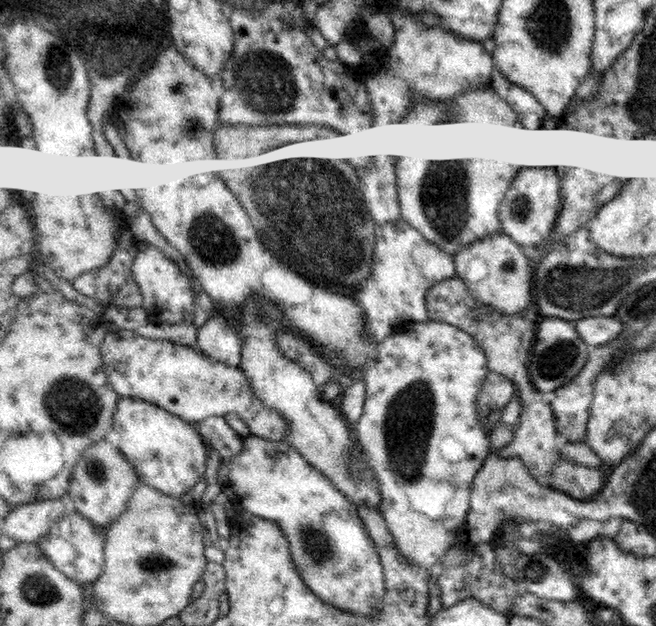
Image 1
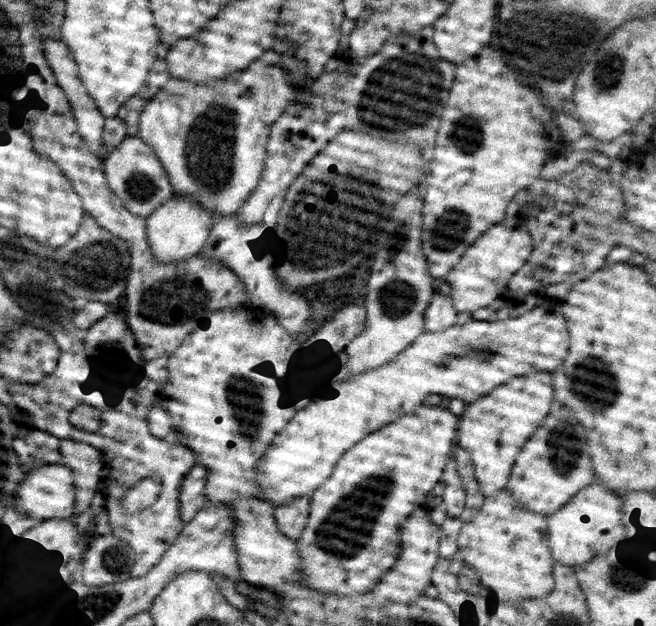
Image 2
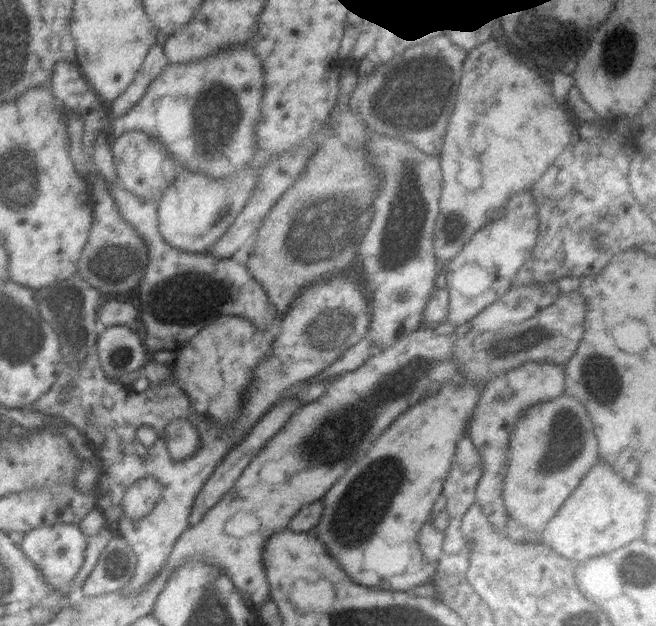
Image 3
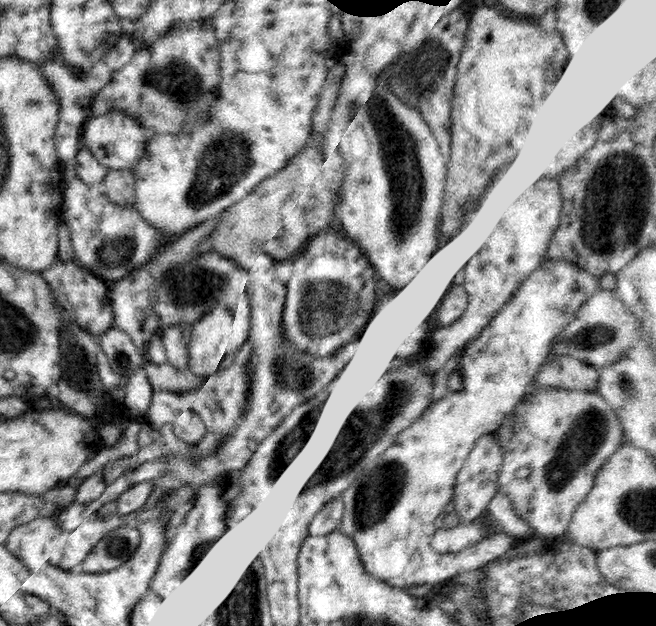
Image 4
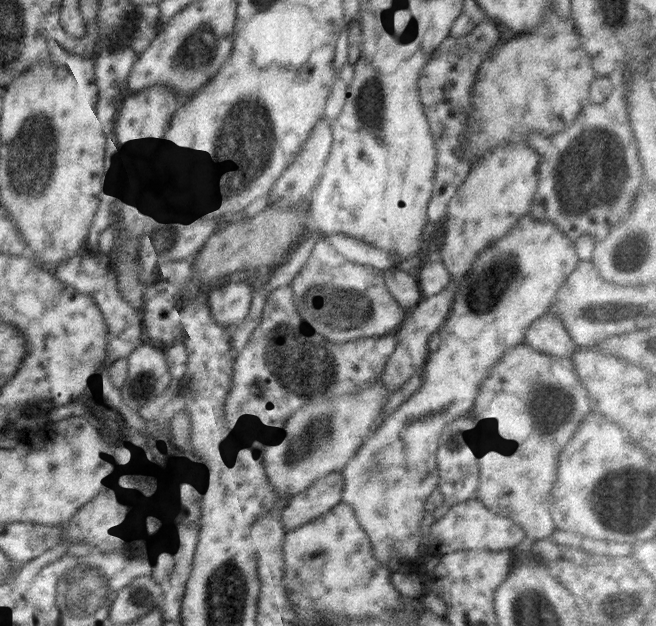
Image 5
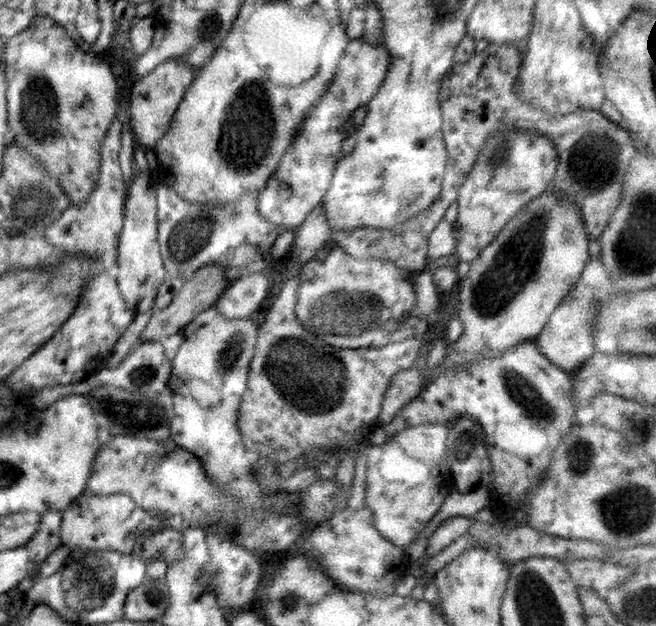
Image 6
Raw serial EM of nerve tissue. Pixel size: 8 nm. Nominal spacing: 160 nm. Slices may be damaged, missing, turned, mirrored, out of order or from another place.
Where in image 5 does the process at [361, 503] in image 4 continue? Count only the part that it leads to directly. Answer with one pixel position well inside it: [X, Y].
[388, 482]

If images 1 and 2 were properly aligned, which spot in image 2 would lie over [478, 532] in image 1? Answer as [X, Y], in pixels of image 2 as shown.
[177, 518]

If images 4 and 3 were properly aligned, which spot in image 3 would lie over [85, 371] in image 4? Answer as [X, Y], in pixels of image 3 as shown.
[89, 377]

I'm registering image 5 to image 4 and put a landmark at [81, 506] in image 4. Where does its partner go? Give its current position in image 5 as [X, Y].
[102, 527]

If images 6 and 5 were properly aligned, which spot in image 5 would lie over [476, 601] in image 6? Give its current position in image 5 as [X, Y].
[462, 597]

